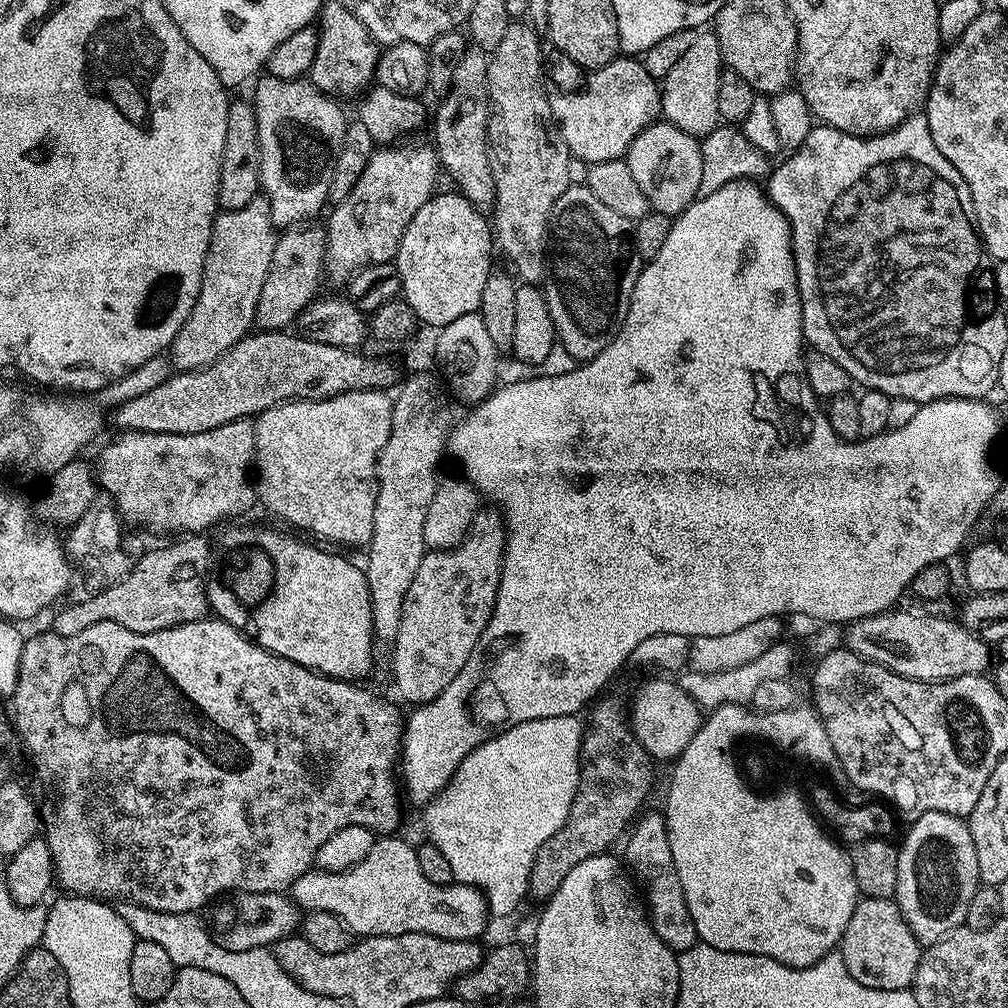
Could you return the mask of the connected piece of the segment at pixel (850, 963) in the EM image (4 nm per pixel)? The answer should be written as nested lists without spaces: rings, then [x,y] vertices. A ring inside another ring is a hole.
[[[865,896],[857,899],[838,951],[842,962],[846,962],[850,978],[862,982],[862,986],[870,986],[874,990],[908,990],[918,970],[922,945],[906,926],[895,899]]]

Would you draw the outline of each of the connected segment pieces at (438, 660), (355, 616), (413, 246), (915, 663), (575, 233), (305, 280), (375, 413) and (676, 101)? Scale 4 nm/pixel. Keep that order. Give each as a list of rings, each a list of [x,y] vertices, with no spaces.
[[[481,510],[477,512],[476,517],[472,519],[472,524],[464,533],[464,539],[451,550],[428,550],[424,553],[424,557],[418,565],[418,570],[414,573],[413,581],[410,582],[410,588],[406,591],[405,601],[402,602],[401,608],[401,624],[398,626],[398,632],[394,647],[392,649],[392,676],[396,679],[396,692],[402,699],[408,703],[408,706],[419,706],[421,704],[430,704],[438,698],[438,694],[442,694],[442,690],[446,690],[446,686],[450,686],[450,682],[454,682],[454,678],[458,678],[458,674],[462,670],[462,666],[466,666],[466,658],[470,658],[470,654],[474,650],[474,646],[478,642],[478,638],[482,634],[482,630],[486,630],[486,626],[492,617],[494,610],[494,602],[498,594],[498,586],[500,585],[500,574],[504,565],[504,518],[499,511]]]
[[[272,528],[226,529],[220,536],[220,565],[217,568],[215,565],[206,581],[209,609],[230,626],[243,630],[267,652],[284,656],[334,680],[363,681],[363,676],[372,668],[374,645],[371,596],[365,569],[304,540],[283,536]]]
[[[441,191],[439,194],[433,194],[422,206],[422,210],[418,210],[418,214],[414,214],[414,218],[410,218],[410,226],[406,226],[406,234],[402,234],[402,242],[396,251],[396,259],[394,261],[398,274],[400,275],[400,291],[402,299],[411,306],[416,315],[417,321],[421,325],[433,324],[436,330],[446,327],[454,319],[470,314],[471,312],[480,311],[480,303],[482,302],[482,290],[486,287],[486,278],[491,276],[494,271],[492,265],[492,248],[494,252],[494,229],[487,215],[483,216],[481,209],[477,205],[472,204],[465,196],[460,195],[459,191],[452,192]]]
[[[896,611],[879,612],[852,621],[847,625],[843,647],[863,660],[886,666],[902,678],[927,684],[938,684],[959,676],[978,676],[989,671],[989,645],[966,631],[955,619],[943,620],[940,616]]]
[[[570,186],[562,198],[554,202],[552,214],[548,217],[547,276],[542,291],[554,322],[556,339],[577,362],[593,360],[615,338],[626,318],[642,267],[640,255],[632,243],[633,227],[633,221],[622,218],[622,214],[614,214],[610,206],[598,202],[587,186]]]
[[[316,222],[288,226],[279,233],[266,282],[262,282],[262,294],[258,294],[257,329],[278,332],[295,325],[296,317],[317,299],[316,287],[320,284],[320,276],[322,280],[325,275],[327,255],[328,238],[325,229],[321,225],[319,228]]]
[[[354,390],[343,392],[337,396],[331,396],[325,400],[288,400],[273,408],[268,408],[255,417],[256,425],[256,454],[254,457],[254,483],[256,495],[261,505],[265,504],[274,515],[296,528],[301,528],[309,537],[321,536],[332,544],[349,544],[352,548],[363,549],[371,542],[371,535],[374,534],[374,506],[375,498],[379,490],[379,482],[376,479],[376,460],[380,451],[390,437],[391,414],[393,397],[387,391]]]
[[[704,30],[682,54],[682,59],[666,74],[660,89],[660,111],[667,123],[678,126],[686,134],[703,138],[721,123],[718,114],[718,82],[726,65],[720,59],[720,47],[715,31]]]

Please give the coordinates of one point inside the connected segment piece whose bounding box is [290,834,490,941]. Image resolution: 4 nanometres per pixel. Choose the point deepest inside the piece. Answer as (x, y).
(384, 895)

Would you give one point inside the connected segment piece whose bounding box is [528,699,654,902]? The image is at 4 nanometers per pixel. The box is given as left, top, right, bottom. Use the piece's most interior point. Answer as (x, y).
(614, 767)

